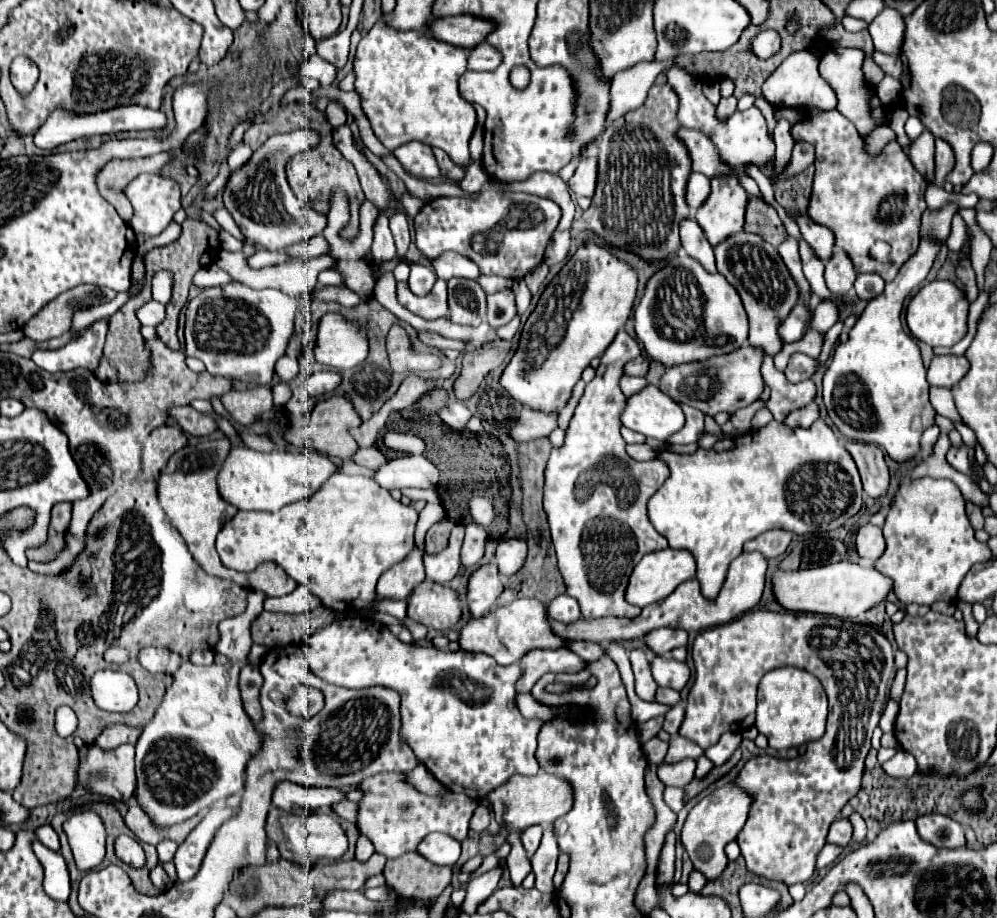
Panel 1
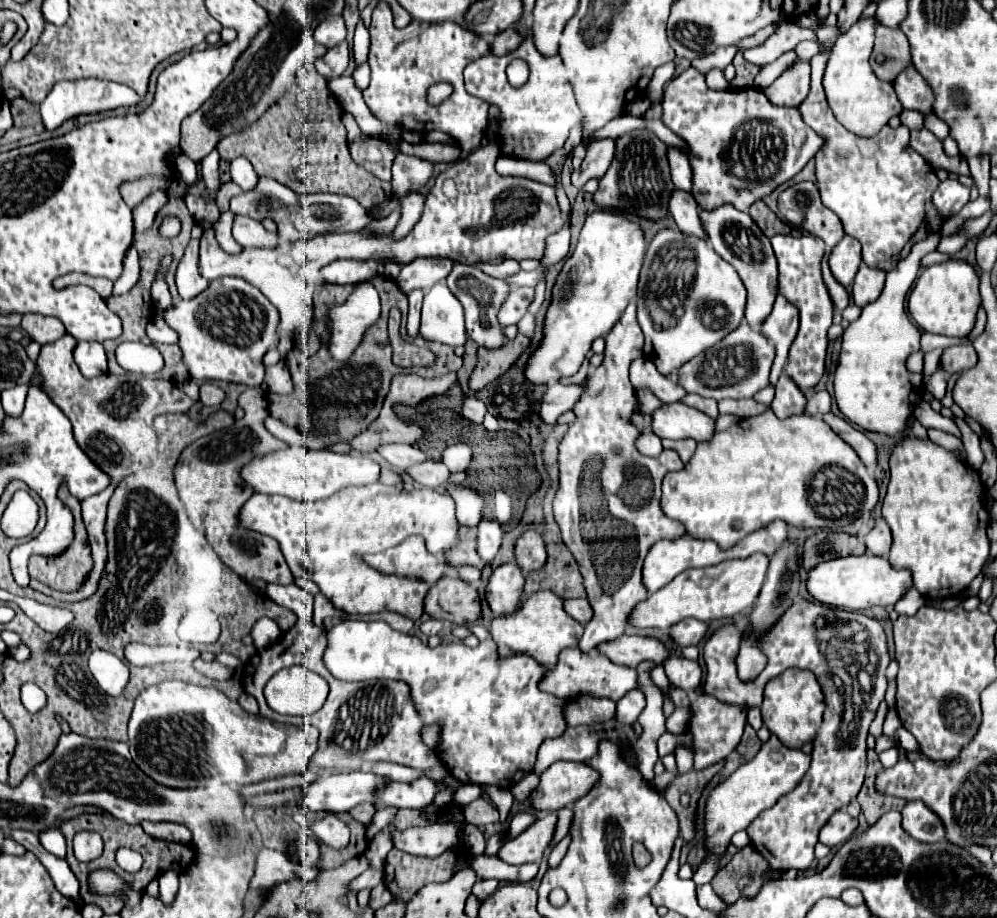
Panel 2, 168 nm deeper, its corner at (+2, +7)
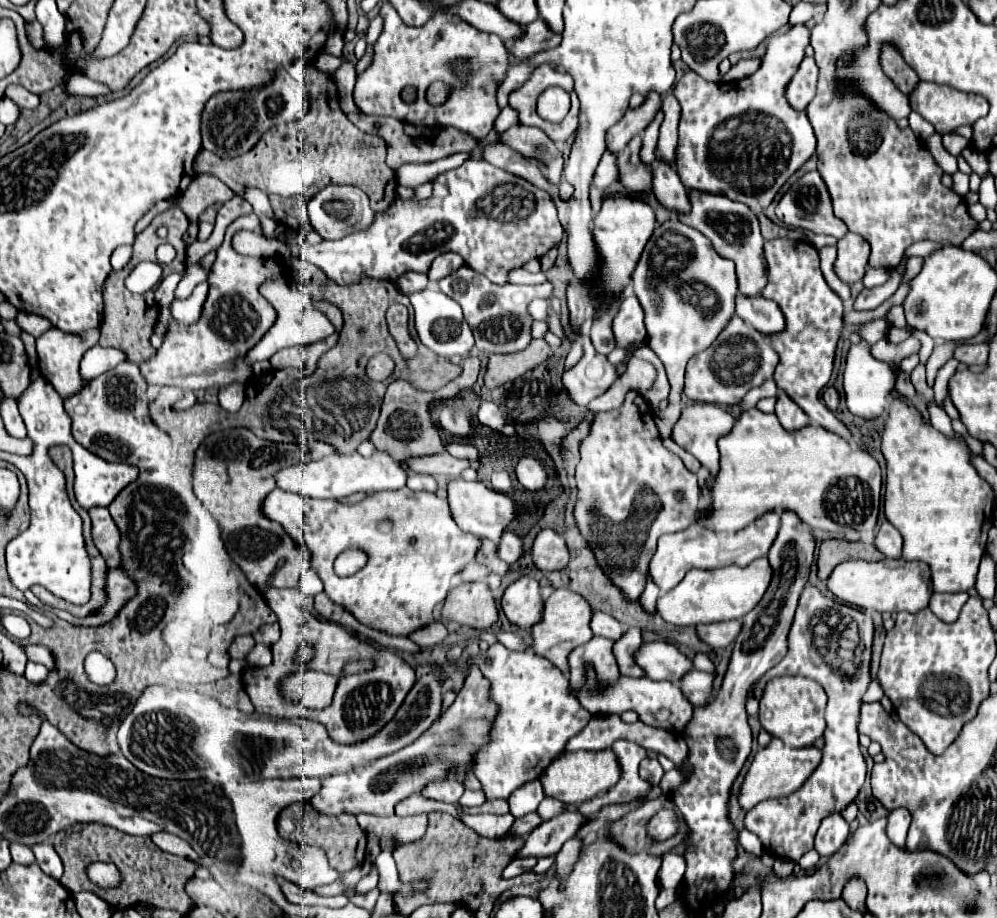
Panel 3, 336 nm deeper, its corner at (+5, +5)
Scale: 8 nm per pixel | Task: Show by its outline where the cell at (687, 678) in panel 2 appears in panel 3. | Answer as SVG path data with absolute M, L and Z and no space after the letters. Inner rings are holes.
M694 671L690 673L690 677L684 677L680 681L680 689L694 707L702 707L714 697L712 683L714 683L714 677L710 673Z

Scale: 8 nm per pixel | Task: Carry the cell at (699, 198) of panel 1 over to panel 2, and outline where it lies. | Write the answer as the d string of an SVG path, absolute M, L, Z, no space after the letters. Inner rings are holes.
M669 147L669 165L671 165L671 177L673 177L675 189L691 191L691 187L693 187L693 169L691 169L689 157L683 151L679 151L675 147Z

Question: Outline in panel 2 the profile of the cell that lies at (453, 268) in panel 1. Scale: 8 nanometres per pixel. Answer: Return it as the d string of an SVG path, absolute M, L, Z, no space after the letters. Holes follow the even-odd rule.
M511 259L503 261L503 263L499 263L499 265L493 265L493 263L483 263L483 265L481 265L481 263L477 263L477 267L479 267L483 273L487 273L487 275L491 275L491 277L499 277L499 279L503 279L503 277L507 277L507 275L519 271L519 263L517 263L517 261L511 261Z

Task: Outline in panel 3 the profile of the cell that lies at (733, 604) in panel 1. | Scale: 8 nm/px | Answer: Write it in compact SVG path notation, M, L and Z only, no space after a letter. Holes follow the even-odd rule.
M766 557L754 559L746 567L726 565L710 571L690 569L686 577L680 581L680 585L676 585L676 589L668 591L658 599L656 609L660 609L662 619L672 625L700 625L700 623L740 619L760 603L770 581L772 581L772 567Z

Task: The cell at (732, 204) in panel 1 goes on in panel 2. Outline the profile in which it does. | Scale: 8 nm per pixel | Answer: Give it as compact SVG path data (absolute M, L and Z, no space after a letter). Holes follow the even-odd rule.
M689 67L681 75L673 77L665 85L665 95L663 95L663 117L661 121L679 137L683 137L691 149L689 161L693 167L693 197L699 203L703 211L713 211L721 205L733 205L739 211L749 211L751 203L757 201L759 197L765 197L771 193L775 187L781 183L789 181L795 177L805 163L819 151L819 147L825 143L823 137L819 137L811 127L807 127L799 115L797 109L785 109L785 107L773 107L769 99L757 91L757 89L737 89L737 91L711 91L705 85L703 75ZM737 139L753 139L753 151L767 151L767 167L761 171L757 167L751 169L751 177L739 179L737 175L731 173L731 167L737 163L735 147Z

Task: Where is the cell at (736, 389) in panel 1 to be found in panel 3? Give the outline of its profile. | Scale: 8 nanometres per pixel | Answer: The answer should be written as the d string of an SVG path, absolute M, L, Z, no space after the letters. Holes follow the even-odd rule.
M734 315L714 339L714 343L688 361L684 395L696 403L712 403L718 407L738 405L752 387L762 385L774 375L776 365L778 355L774 353L768 339Z

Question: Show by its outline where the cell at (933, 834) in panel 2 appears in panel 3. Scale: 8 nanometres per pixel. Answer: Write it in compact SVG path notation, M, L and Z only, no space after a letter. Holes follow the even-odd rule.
M894 809L894 811L890 811L888 825L886 825L886 835L896 847L904 847L908 827L910 827L910 813L908 813L908 809Z

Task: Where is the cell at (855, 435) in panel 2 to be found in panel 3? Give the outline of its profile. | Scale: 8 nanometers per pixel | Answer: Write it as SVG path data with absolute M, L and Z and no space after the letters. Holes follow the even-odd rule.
M770 239L764 243L764 257L768 263L768 285L760 291L762 297L774 301L784 313L786 327L768 337L770 345L780 357L774 373L778 389L782 389L804 413L820 427L852 439L848 427L834 417L820 399L820 391L828 385L836 355L836 345L842 333L842 299L828 287L820 273L818 249L806 241Z

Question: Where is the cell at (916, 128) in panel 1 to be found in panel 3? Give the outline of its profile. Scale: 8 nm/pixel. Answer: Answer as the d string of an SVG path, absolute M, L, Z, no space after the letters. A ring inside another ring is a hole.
M912 111L912 113L908 115L908 121L910 121L910 129L916 133L916 137L918 137L920 141L926 141L928 137L934 135L934 127L932 127L926 119L922 119L916 111Z

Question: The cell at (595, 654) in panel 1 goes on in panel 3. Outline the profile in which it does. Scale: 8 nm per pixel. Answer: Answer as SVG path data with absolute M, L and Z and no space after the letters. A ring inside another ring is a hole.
M666 641L646 643L636 653L636 663L646 671L646 677L670 683L678 683L686 673L694 669L692 659Z

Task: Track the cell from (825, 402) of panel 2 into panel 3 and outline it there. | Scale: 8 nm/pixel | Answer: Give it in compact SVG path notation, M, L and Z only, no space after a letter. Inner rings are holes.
M826 387L826 391L824 391L824 403L826 403L826 407L830 409L830 411L836 411L838 409L838 405L840 405L840 395L838 395L838 391L834 389L834 387Z

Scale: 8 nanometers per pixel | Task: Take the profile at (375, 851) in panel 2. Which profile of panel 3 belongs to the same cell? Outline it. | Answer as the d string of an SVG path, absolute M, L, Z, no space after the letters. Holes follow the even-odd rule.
M374 869L372 871L372 875L368 875L368 877L364 877L358 885L356 885L356 889L354 889L354 893L356 895L364 895L364 893L368 893L370 889L374 889L378 885L378 871Z

